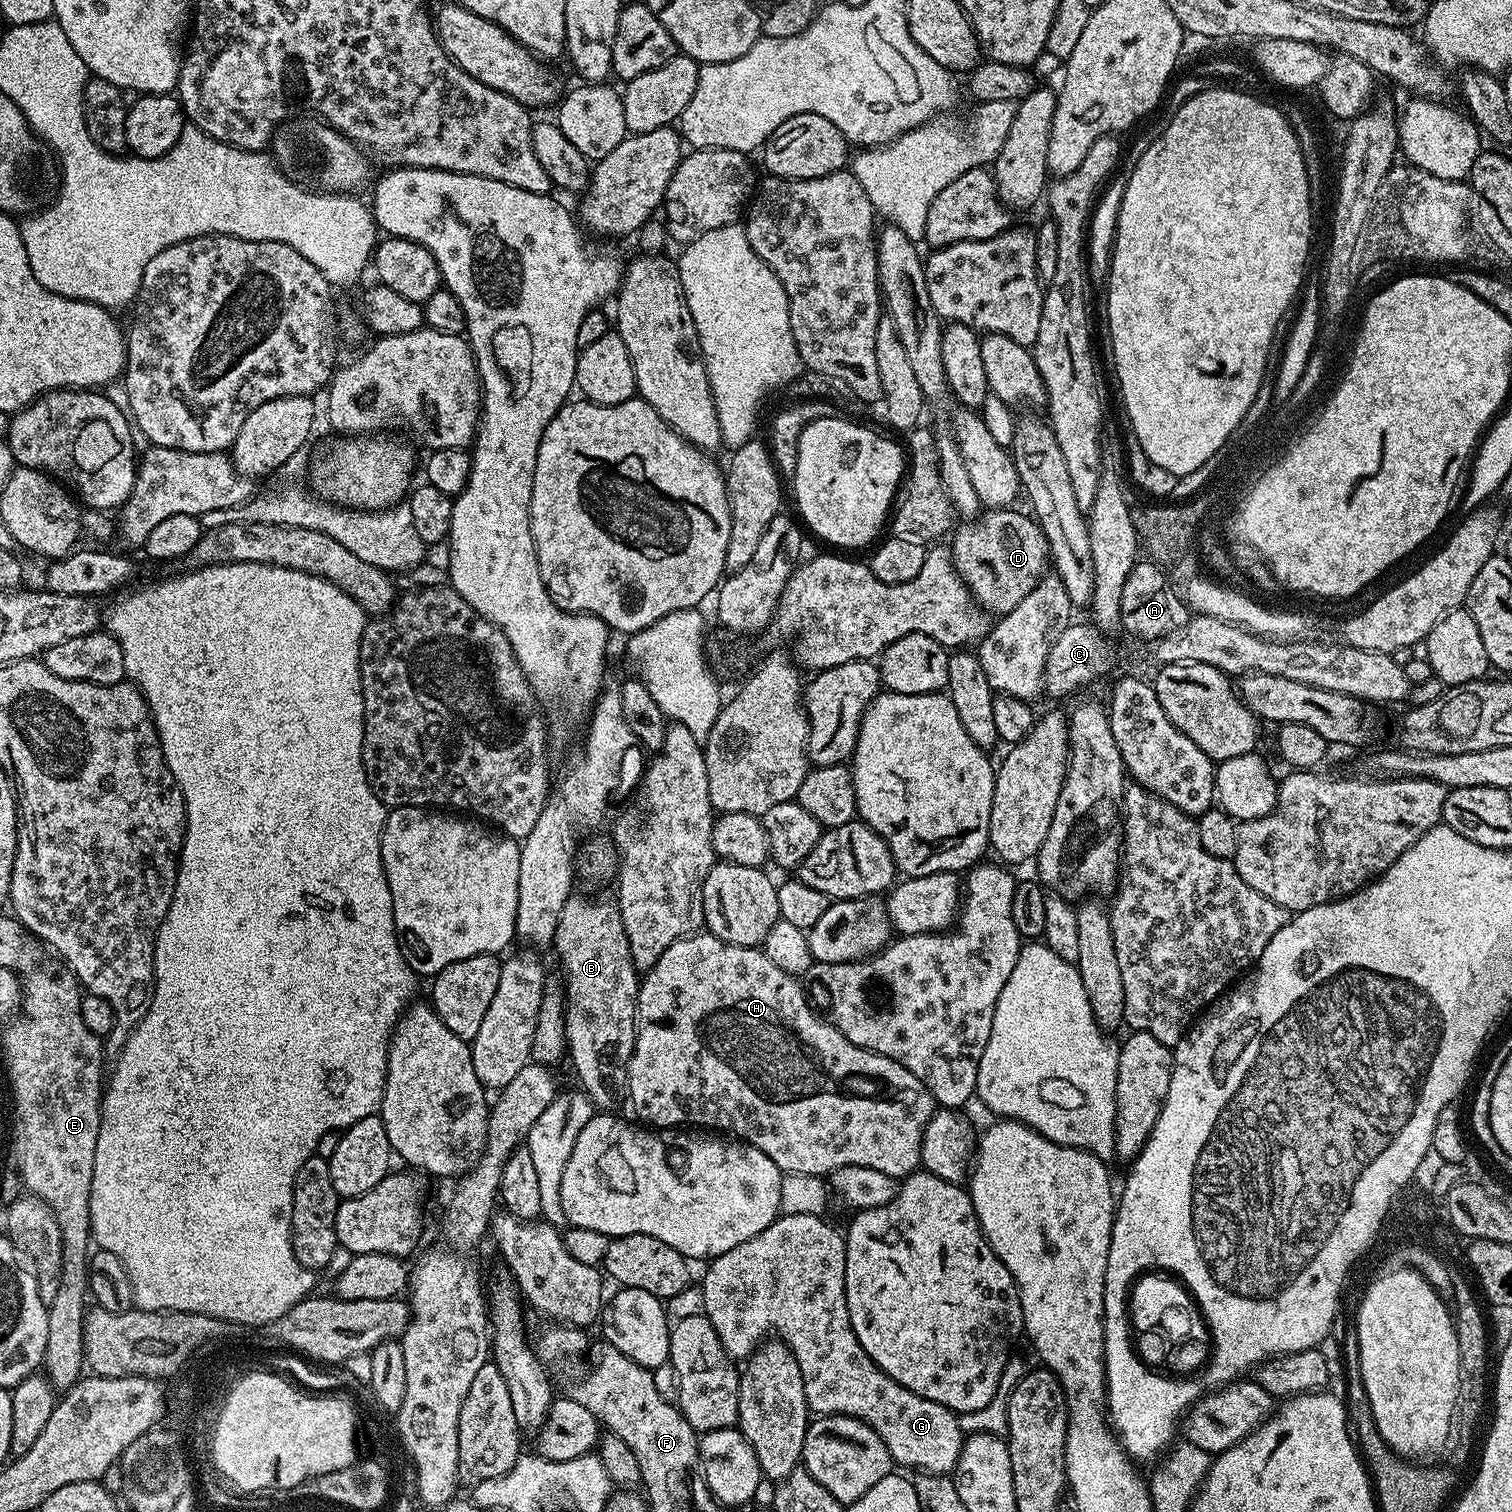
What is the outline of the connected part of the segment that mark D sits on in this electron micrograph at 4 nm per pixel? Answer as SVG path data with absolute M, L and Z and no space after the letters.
M988 510L983 514L964 522L960 529L957 527L951 533L950 551L952 561L956 567L956 573L963 578L964 584L972 593L972 599L989 614L997 617L1006 615L1030 590L1036 588L1036 584L1046 574L1046 561L1049 559L1048 539L1044 531L1031 515L1016 512L1017 510Z

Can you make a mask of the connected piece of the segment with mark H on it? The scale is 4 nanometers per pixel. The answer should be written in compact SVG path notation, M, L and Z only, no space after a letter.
M707 930L674 941L666 952L658 958L658 962L654 962L652 969L643 973L640 981L640 992L636 996L636 1037L634 1038L632 1057L628 1063L628 1091L626 1093L627 1103L632 1103L632 1108L636 1111L637 1117L635 1116L635 1119L656 1130L672 1130L677 1126L688 1126L684 1124L701 1124L704 1128L729 1128L733 1132L729 1132L733 1137L739 1138L743 1143L753 1144L755 1148L762 1150L762 1154L770 1157L779 1166L781 1173L784 1174L806 1174L807 1176L824 1178L833 1172L837 1172L842 1166L866 1166L870 1170L882 1170L882 1174L893 1178L909 1176L911 1172L915 1172L921 1167L920 1140L923 1138L923 1130L931 1119L932 1113L938 1108L935 1098L930 1094L930 1090L926 1090L926 1086L922 1082L918 1082L918 1078L914 1078L914 1074L910 1074L910 1070L906 1070L906 1066L902 1066L877 1052L854 1046L854 1042L847 1040L836 1029L835 1024L829 1022L825 1017L824 1021L822 1017L816 1016L815 1010L808 1005L808 1000L804 997L803 990L800 989L800 982L797 977L791 976L789 972L778 970L778 966L774 966L774 962L770 962L770 958L766 958L766 954L760 948L743 948L733 944L723 944L717 936L713 936Z

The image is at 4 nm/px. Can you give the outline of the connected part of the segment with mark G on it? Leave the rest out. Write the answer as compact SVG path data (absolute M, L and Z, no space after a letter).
M781 1214L776 1217L774 1223L766 1226L766 1230L762 1230L762 1234L754 1234L754 1238L726 1250L726 1254L713 1256L710 1263L705 1267L709 1268L704 1272L704 1284L702 1283L704 1293L703 1315L707 1316L710 1326L714 1326L716 1337L720 1340L721 1349L727 1352L729 1357L736 1362L747 1361L748 1357L760 1347L769 1333L775 1334L788 1345L788 1349L791 1350L794 1358L800 1364L802 1382L806 1390L806 1402L813 1413L820 1416L853 1416L863 1420L864 1423L869 1424L875 1430L878 1438L882 1438L882 1442L886 1442L886 1450L892 1455L893 1461L899 1467L901 1464L904 1468L917 1468L915 1471L920 1474L943 1477L955 1469L958 1454L962 1450L966 1439L966 1433L959 1428L957 1413L951 1412L946 1406L942 1406L938 1402L930 1402L926 1398L906 1390L906 1386L894 1382L894 1378L887 1376L866 1354L866 1350L862 1350L862 1346L850 1326L850 1314L846 1306L846 1250L844 1249L844 1238L839 1231L836 1233L826 1221L827 1219L811 1216L810 1214L790 1214L789 1216Z

